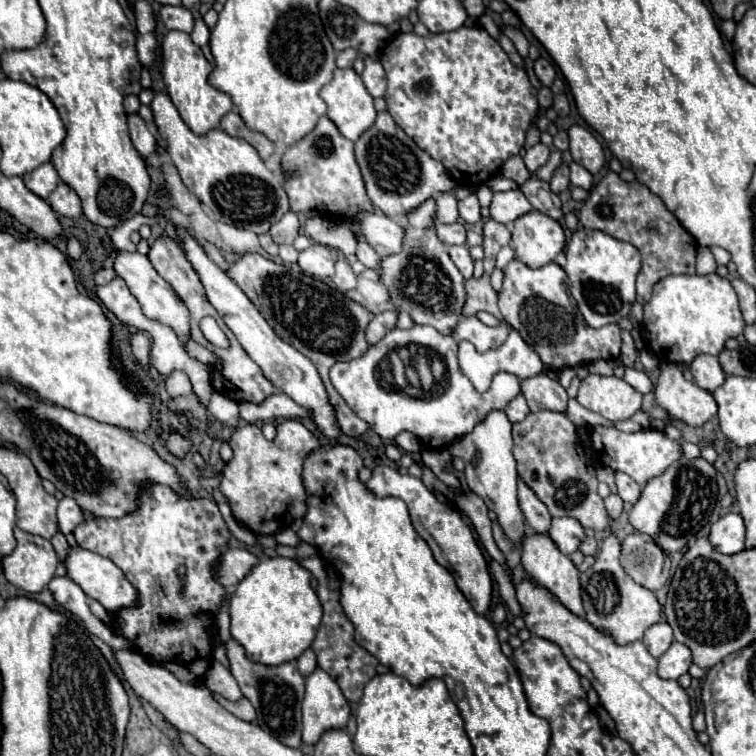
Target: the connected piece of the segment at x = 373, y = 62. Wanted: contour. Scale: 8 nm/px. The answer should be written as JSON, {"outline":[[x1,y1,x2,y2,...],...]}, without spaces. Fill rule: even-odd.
{"outline":[[366,57,364,63,366,63,366,69,362,73,362,81,364,81,368,93,372,97,384,97,384,93,386,93,386,73,384,73,384,67,374,57]]}

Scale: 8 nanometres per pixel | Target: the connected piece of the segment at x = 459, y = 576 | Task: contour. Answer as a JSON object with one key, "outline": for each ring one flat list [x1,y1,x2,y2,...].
{"outline":[[378,465,372,469,372,477,366,483,366,487,376,497,398,497,408,505,412,525,432,549,434,559,454,575,458,589,464,593,472,609,478,615,486,615,492,603,492,575,488,569,488,561,482,553,482,547,478,545,470,525,464,523,460,511,450,503,440,503,436,495,426,489,422,479,412,475,400,475,396,469,386,465]]}

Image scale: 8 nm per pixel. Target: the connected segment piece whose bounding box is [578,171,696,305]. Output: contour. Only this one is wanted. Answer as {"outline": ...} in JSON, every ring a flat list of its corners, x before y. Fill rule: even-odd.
{"outline":[[608,173,592,191,590,197,584,201,580,209,580,223,586,229,598,229,614,239,632,243,642,253,642,269,638,273,638,303,650,301,652,287,668,277,668,275,694,275,696,263,696,239,680,225,680,221,664,207,658,195,654,195,646,185,632,181,624,183,616,173],[670,227,670,231,668,231],[686,245,686,247,684,247]]}

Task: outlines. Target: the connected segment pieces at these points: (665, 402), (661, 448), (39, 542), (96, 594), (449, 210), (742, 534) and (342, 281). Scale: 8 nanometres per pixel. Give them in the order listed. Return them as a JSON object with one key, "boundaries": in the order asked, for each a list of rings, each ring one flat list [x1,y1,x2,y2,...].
{"boundaries":[[[678,363,660,365,654,395,664,411,688,425,704,425,718,411,714,397,694,381,686,381]],[[594,427,594,429,590,429,590,441,592,441,592,447,596,449,600,461,606,467,630,475,640,485,646,485,650,479,662,475,666,471,666,467,670,467,674,461,678,461,682,457,680,441,672,441,662,431,656,431,656,429,642,429,638,433,620,433,612,427]],[[18,527,16,541,16,549,2,559,2,571,12,585,28,593,40,593,54,577,60,559,48,539,30,535]],[[72,547,70,555,64,559,64,563,68,567,68,577,76,585,80,585,80,589,88,597,102,603,108,613,118,613,122,609,138,607,138,591,136,591,136,587,126,579,126,575,120,571,120,567,116,563,112,563,110,559,106,559,106,557,98,555,98,553,86,551,82,547]],[[438,193,434,197,436,201,436,223,454,223,458,221,458,207,456,207,456,197,454,193]],[[730,511,722,515,710,531,710,543,726,555,740,553,744,549,744,539,746,539,746,525,740,513]],[[338,259,336,261,336,275,334,275,334,285,338,291,346,293,350,289,356,287,356,275,352,271,352,267,348,265,346,259]]]}

